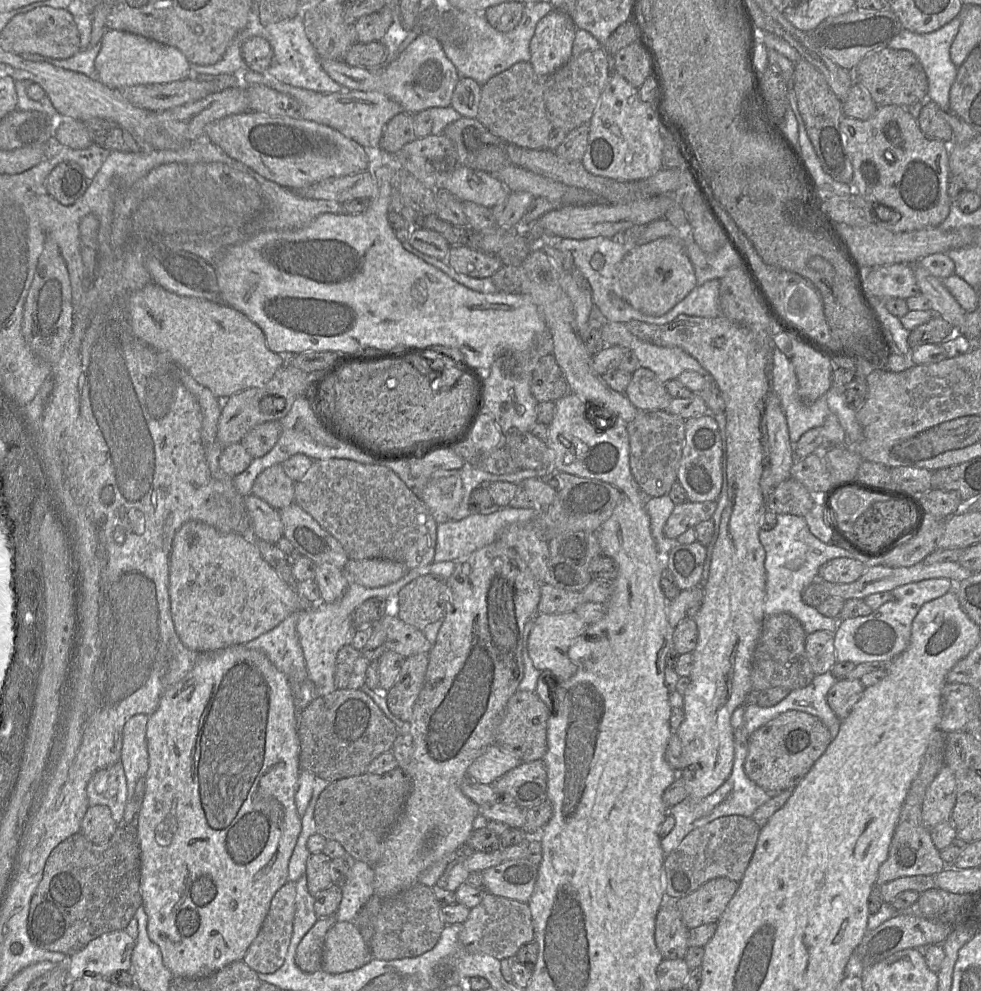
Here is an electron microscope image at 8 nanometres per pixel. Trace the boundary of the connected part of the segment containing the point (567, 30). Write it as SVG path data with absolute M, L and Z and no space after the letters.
M553 9L541 18L531 38L530 61L535 73L548 77L572 57L576 26L564 11Z

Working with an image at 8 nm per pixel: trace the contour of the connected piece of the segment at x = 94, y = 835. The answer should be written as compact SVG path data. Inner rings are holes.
M89 805L81 821L81 833L94 843L104 843L112 837L117 825L108 806Z

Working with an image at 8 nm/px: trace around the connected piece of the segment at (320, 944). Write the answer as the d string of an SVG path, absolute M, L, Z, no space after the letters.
M335 915L319 918L300 941L295 956L295 963L300 970L313 973L322 969L325 937L336 922Z

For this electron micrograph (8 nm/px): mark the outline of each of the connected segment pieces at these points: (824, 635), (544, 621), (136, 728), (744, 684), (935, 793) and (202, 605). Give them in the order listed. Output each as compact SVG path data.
M819 630L807 634L805 639L805 652L816 675L829 672L836 663L834 633Z
M574 611L563 614L536 614L527 644L533 666L539 671L551 671L559 679L568 679L576 670L567 656L568 649L584 634L586 626Z
M138 713L124 725L120 762L127 780L127 799L134 797L137 780L146 775L149 766L147 724L149 716Z
M679 316L664 325L648 324L632 320L625 323L628 330L642 341L663 347L678 347L694 357L714 379L725 403L725 434L723 454L723 478L727 480L727 504L715 533L707 546L704 563L703 600L696 615L697 645L692 652L693 668L683 694L684 720L674 732L681 740L683 766L677 772L683 779L687 797L702 799L716 791L730 776L734 761L734 737L730 724L733 711L743 705L751 687L752 661L766 615L764 600L766 570L764 547L759 540L761 519L766 512L766 492L760 480L764 470L761 421L766 398L769 394L769 372L772 341L764 330L756 330L734 324L723 316L704 318Z
M944 765L926 790L921 812L923 824L931 830L942 822L950 821L955 802L955 776Z
M199 521L183 524L175 533L169 562L171 614L181 642L197 652L244 645L268 632L287 616L309 606L262 558L249 535L221 532Z

